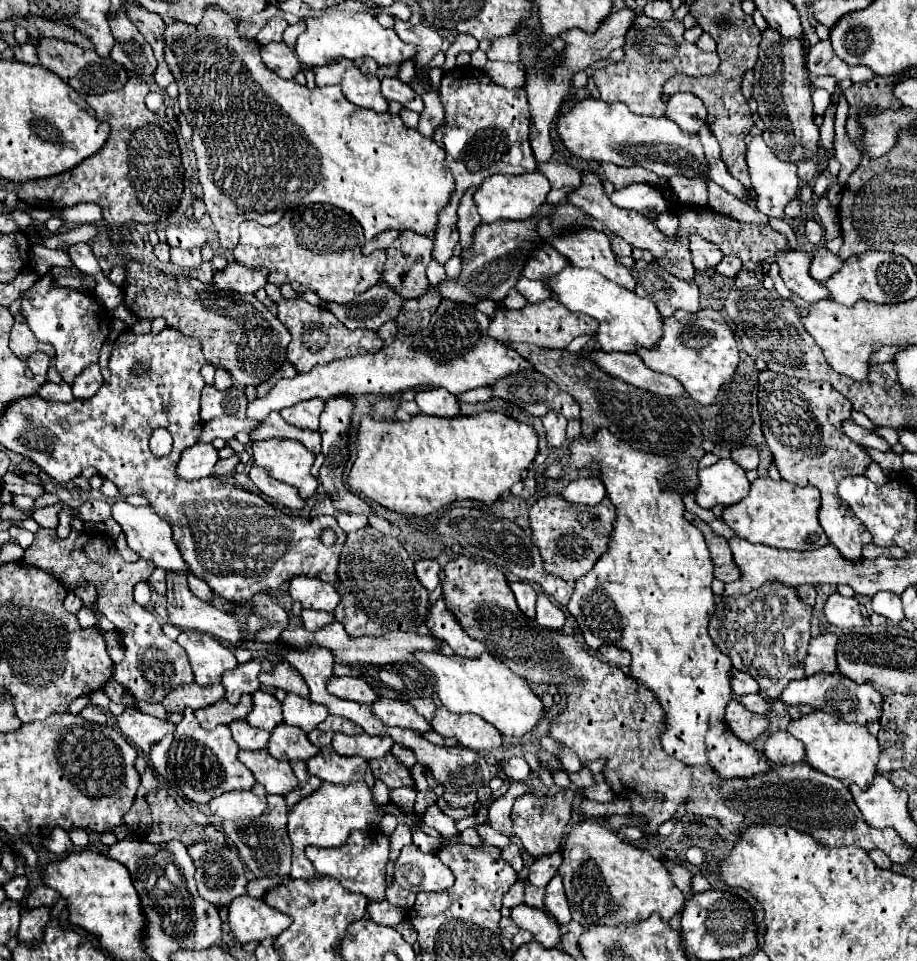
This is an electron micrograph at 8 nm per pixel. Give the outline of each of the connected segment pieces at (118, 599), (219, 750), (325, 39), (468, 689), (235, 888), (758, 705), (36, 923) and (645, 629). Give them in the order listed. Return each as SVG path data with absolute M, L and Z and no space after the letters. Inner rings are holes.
M38 528L34 534L34 544L24 550L24 562L40 570L48 570L48 574L52 574L68 594L72 594L76 588L86 588L92 584L98 590L98 598L106 598L106 604L98 604L98 608L122 634L120 638L126 650L124 660L114 666L114 680L134 694L134 698L160 702L162 696L172 692L176 686L194 682L194 674L184 650L178 646L178 642L166 638L162 626L156 624L150 610L134 602L134 584L146 580L154 572L150 562L124 562L114 546L114 540L106 534L100 538L86 530L72 530L66 540L60 540L52 528Z
M188 708L184 710L182 722L176 724L176 730L172 734L166 734L160 744L152 746L148 758L152 768L164 782L180 788L188 800L208 804L212 798L224 792L250 790L256 784L252 772L236 758L238 750L240 748L234 742L228 726L218 726L216 730L208 732L198 726L194 712Z
M326 12L318 18L308 16L304 22L306 30L296 40L296 56L302 64L306 64L306 68L322 66L332 58L358 60L370 56L382 66L392 66L414 58L414 46L404 44L394 30L382 28L378 20L368 12Z
M416 650L414 660L434 674L434 692L448 710L452 710L454 714L478 714L486 722L496 726L504 738L522 738L524 734L532 732L542 718L544 704L530 690L528 682L524 682L506 664L502 664L488 652L480 654L480 658L460 658L458 654L446 656L434 650Z
M198 842L188 848L188 852L194 858L196 864L196 882L198 882L198 892L202 898L208 902L214 902L216 906L224 906L230 900L234 900L240 894L246 894L246 876L244 876L244 864L238 858L236 848L230 846L218 846L214 842Z
M734 694L734 698L738 698L738 702L742 702L748 710L758 712L758 714L768 714L770 708L772 708L770 700L766 700L762 694L748 694L748 696L742 696L742 698Z
M40 906L40 908L24 912L22 920L20 920L20 928L18 928L22 944L30 944L32 940L42 940L42 934L44 934L48 922L50 922L48 906Z
M598 430L594 440L586 442L586 438L580 438L570 444L570 466L580 470L582 476L588 476L590 468L600 466L600 480L604 482L608 498L614 502L618 514L610 548L586 576L576 580L574 594L568 602L568 612L580 624L586 644L592 650L612 644L632 654L628 676L636 684L646 686L662 706L664 732L660 734L660 744L672 758L688 766L708 764L724 780L750 778L768 772L770 766L764 754L752 744L736 738L724 722L726 704L734 694L730 686L732 662L708 636L708 622L716 606L716 596L710 588L714 580L710 552L702 532L684 518L684 502L680 494L666 488L664 476L672 470L672 464L662 456L626 446L616 436L608 434L608 430Z

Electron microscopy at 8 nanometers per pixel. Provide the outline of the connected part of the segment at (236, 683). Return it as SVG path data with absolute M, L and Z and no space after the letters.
M252 658L246 664L238 664L234 670L228 670L222 678L222 686L226 690L226 700L236 704L242 694L252 694L260 688L258 674L272 670L272 662L266 658Z

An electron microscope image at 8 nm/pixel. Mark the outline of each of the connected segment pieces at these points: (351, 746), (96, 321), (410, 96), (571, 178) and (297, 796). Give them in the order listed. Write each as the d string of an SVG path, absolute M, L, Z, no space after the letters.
M342 732L334 734L332 740L332 748L342 754L342 756L360 756L364 760L372 760L372 758L382 758L390 752L394 740L386 734L380 736L368 736L368 734L360 734L360 736L348 736Z
M42 276L22 300L22 314L28 318L28 326L40 342L50 342L56 348L56 370L62 380L72 384L74 376L80 374L88 364L100 358L102 344L110 332L110 312L92 296L86 296L74 288L52 286L52 276Z
M384 78L382 80L382 96L388 102L400 102L404 108L419 114L422 112L422 108L424 108L422 98L412 90L412 86L404 84L398 78Z
M544 162L544 164L538 164L538 170L550 180L550 186L552 186L546 198L548 204L558 204L560 200L566 198L566 194L570 194L580 186L580 172L566 164Z
M290 762L290 766L292 766L292 770L294 770L296 778L298 778L298 786L286 796L286 802L288 802L288 806L296 806L302 798L306 798L314 790L318 790L318 786L322 784L322 780L316 778L316 776L310 776L304 762Z

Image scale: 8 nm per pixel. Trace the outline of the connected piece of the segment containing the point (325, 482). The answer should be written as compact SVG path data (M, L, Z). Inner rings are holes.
M338 396L338 398L330 398L326 400L326 408L320 416L320 436L322 436L322 454L326 456L324 460L324 466L320 468L320 484L324 486L326 494L330 496L332 504L336 510L340 512L352 512L352 514L376 514L376 510L364 500L360 498L356 492L348 490L348 486L342 482L342 472L344 472L344 466L348 462L348 438L346 438L346 432L348 432L348 426L350 426L350 414L352 414L354 406L350 402L348 396Z

